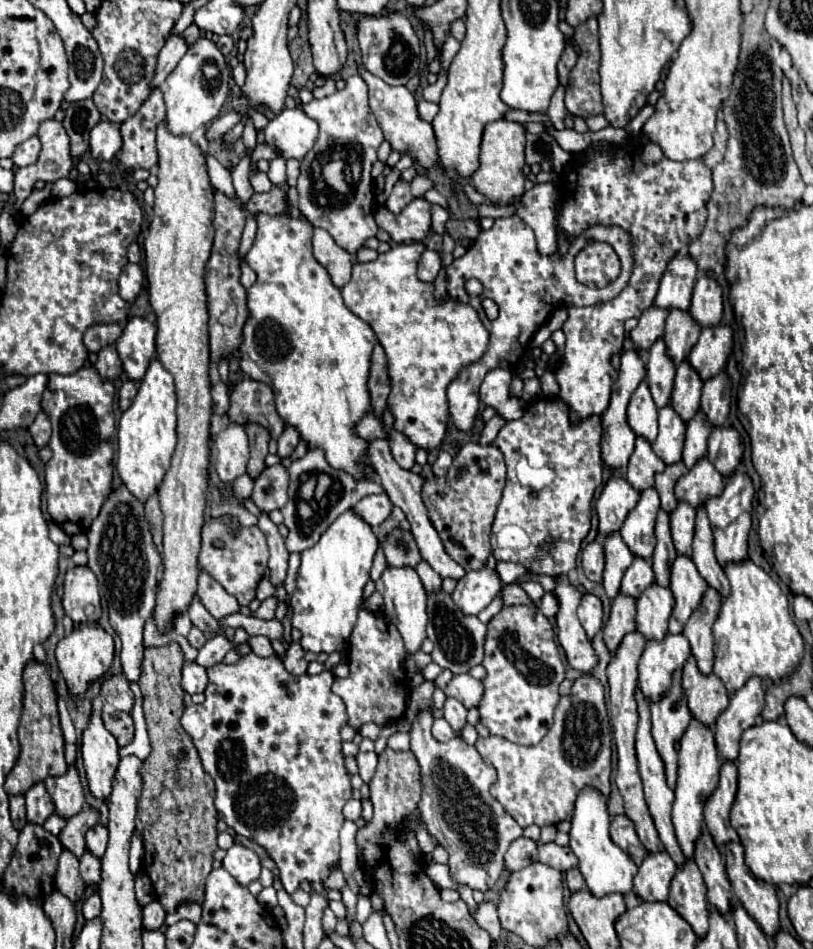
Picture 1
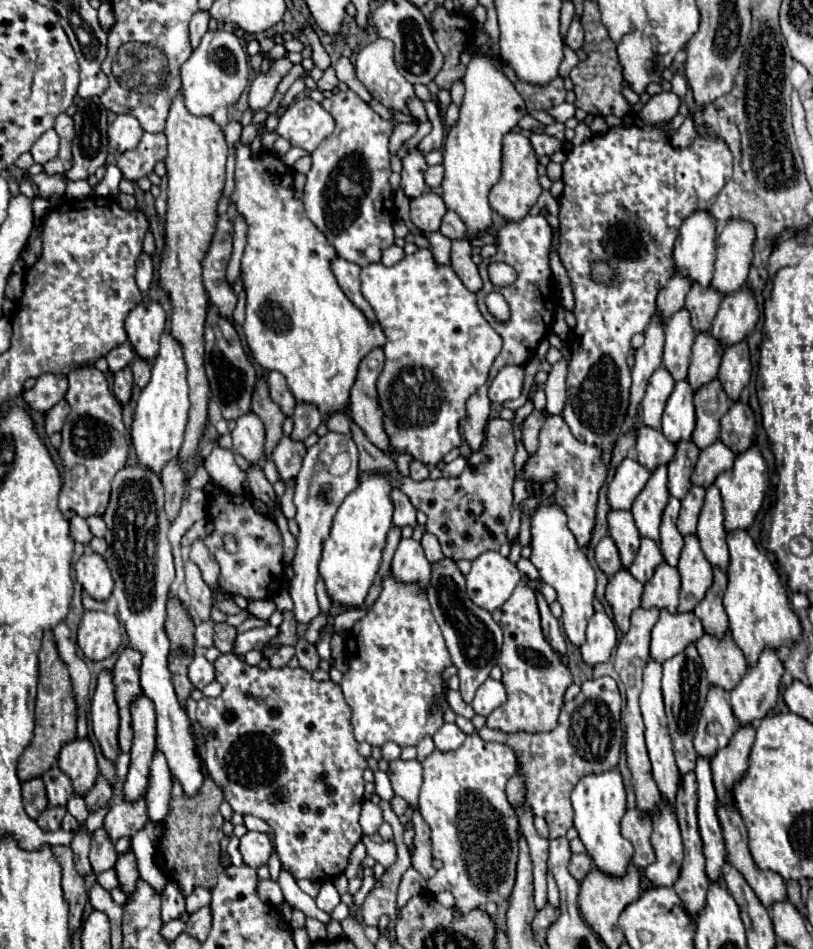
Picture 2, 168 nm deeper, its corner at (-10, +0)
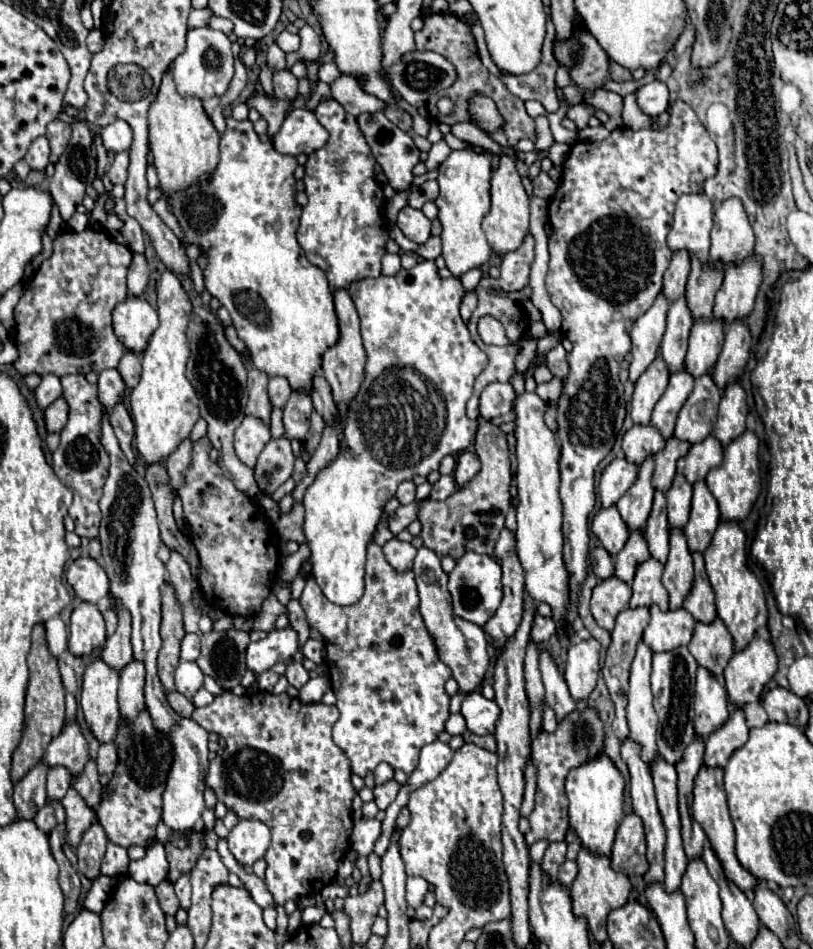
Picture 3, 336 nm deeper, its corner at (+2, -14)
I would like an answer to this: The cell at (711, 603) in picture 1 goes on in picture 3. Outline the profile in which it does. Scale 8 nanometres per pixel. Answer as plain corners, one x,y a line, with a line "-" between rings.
692,552
692,556
694,556
694,586
690,594
684,598
684,608
696,620
712,622
716,618
716,606
714,606
714,590
704,570
704,556
700,552

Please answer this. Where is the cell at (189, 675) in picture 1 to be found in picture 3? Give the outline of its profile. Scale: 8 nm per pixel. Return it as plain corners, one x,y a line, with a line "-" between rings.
180,660
176,672
174,672
174,682
176,682
176,690
186,696
188,700
194,698
194,694
202,688
204,684
204,674
200,672
200,668
194,662
184,662

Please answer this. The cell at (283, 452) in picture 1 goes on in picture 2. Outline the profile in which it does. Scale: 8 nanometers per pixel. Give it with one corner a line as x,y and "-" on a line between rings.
298,404
294,412
294,430
292,430
292,440
304,442
322,422
322,414
308,404

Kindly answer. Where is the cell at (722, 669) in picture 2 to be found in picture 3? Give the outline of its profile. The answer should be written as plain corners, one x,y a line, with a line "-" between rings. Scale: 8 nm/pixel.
714,618
710,624
696,624
688,650
700,666
708,668
714,676
722,676
728,660
734,654
734,640
724,622

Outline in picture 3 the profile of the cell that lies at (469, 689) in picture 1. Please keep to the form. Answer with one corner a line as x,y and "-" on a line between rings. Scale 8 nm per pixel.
478,690
470,692
462,704
462,716
466,718
468,730
478,736
494,734
496,720
500,716
500,708
494,700
484,698

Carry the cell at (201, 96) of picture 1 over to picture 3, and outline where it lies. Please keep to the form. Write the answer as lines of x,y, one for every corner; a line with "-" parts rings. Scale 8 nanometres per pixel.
192,28
186,34
186,50
174,60
174,82
182,96
198,96
204,100
208,90
222,96
234,76
234,58
230,50
230,40
224,32
204,28

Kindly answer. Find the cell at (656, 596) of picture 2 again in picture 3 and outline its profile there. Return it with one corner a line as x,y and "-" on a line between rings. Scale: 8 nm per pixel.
648,558
638,566
634,582
632,582
632,600
630,608
658,604
662,610
668,608
668,592
662,586
662,570
664,566
658,560

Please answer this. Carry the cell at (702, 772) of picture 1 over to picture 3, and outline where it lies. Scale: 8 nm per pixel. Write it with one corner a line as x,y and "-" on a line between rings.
702,666
698,668
698,674
696,674
694,710
696,710
694,728
696,728
696,734
702,738
712,734
730,716
724,682
716,678
712,672
708,672
708,668
702,668

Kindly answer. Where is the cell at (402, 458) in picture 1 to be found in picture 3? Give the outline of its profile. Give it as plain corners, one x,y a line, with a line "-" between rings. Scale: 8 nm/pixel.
402,482
398,486
396,498
400,500
400,504
410,504
416,500
416,484
414,482

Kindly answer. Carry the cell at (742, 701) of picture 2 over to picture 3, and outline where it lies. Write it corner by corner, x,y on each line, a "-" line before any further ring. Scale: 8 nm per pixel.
756,632
744,650
734,652
724,678
728,700
732,706
742,708
748,702
760,700
760,694
778,668
778,656
766,634

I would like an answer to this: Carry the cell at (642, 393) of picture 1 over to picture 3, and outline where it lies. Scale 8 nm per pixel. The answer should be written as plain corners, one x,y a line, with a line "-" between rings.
660,354
656,360
646,368
646,372
636,380
634,394
632,394
632,420
634,424
648,424
654,404
664,394
664,388
668,386
668,366
664,360
660,360

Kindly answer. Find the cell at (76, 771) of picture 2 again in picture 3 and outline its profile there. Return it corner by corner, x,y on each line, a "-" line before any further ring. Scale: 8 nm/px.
76,720
70,724
66,722
62,732
52,738
52,742
46,748
44,762
48,766
64,764
74,776
82,772
84,764
88,762
88,744

